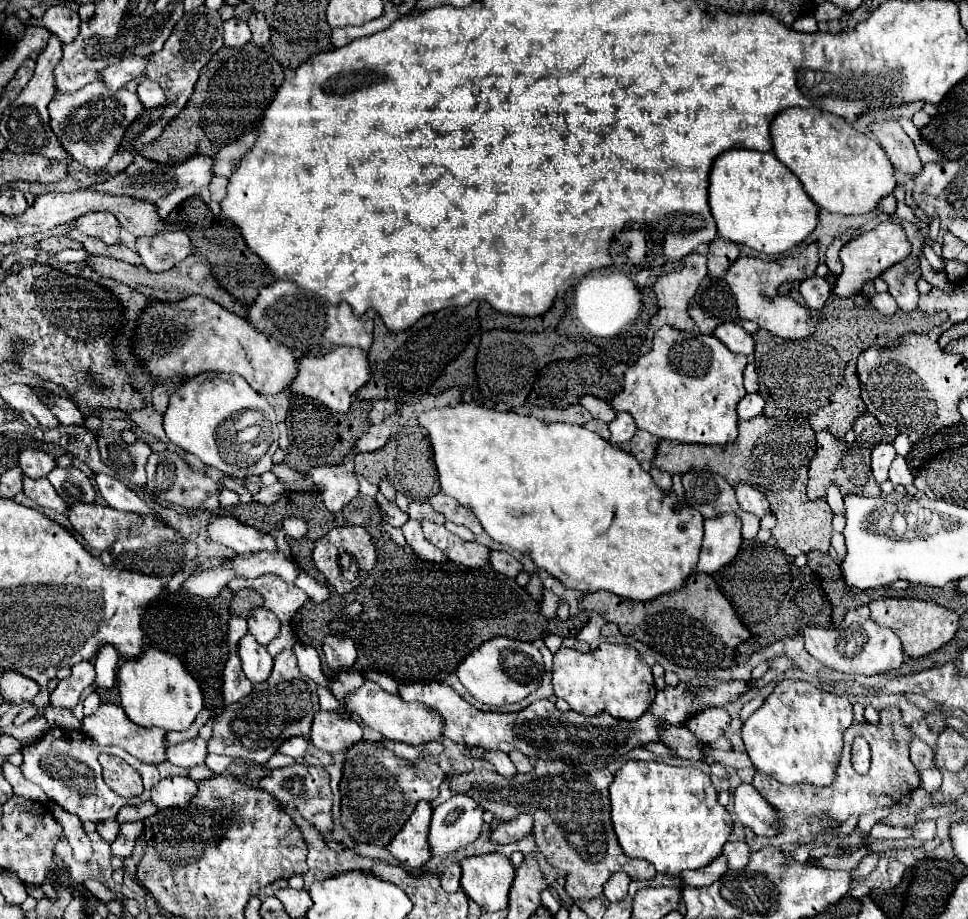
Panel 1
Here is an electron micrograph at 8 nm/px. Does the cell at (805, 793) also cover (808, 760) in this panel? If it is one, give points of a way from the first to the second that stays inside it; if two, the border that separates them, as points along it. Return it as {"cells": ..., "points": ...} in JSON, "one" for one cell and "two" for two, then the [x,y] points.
{"cells":"two","points":[[756,771],[764,772],[783,784],[809,783],[817,786],[830,786],[834,782],[837,766],[841,759],[843,734],[854,722]]}

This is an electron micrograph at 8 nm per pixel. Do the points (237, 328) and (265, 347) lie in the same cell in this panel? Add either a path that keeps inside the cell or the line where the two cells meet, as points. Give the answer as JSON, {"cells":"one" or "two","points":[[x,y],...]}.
{"cells":"one","points":[[248,343]]}

